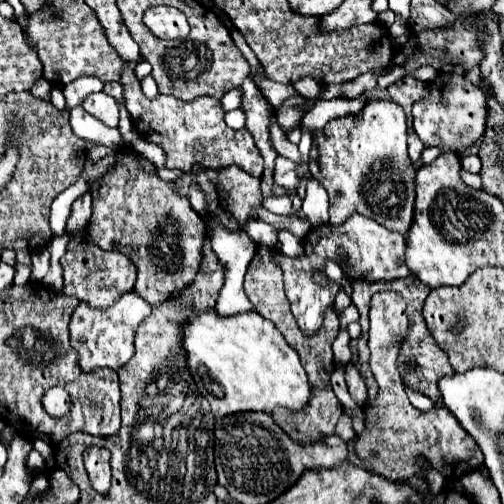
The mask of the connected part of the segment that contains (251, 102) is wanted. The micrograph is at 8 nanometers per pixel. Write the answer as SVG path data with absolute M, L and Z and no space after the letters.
M246 78L240 88L242 88L242 106L240 108L246 114L246 128L254 136L256 148L260 150L260 154L264 158L262 192L264 192L264 196L270 196L270 184L272 184L272 172L274 172L274 160L276 160L276 150L270 142L270 132L268 132L270 108L252 78Z

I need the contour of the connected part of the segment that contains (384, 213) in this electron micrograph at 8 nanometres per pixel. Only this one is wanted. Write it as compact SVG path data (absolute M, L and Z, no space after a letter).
M372 98L362 112L334 118L320 132L314 132L310 174L330 196L330 224L344 224L352 214L362 214L400 234L412 226L416 168L406 152L404 110L392 100Z

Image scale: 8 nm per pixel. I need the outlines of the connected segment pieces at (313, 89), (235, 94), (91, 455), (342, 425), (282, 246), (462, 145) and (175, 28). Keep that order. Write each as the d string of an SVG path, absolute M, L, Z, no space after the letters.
M302 78L294 84L294 88L306 98L306 100L316 100L320 94L320 84L314 82L312 78Z
M240 88L230 90L230 92L228 92L220 102L222 102L224 112L228 112L228 110L236 110L236 108L240 106Z
M88 448L84 452L84 466L94 490L106 494L110 488L110 452L106 448Z
M342 412L340 422L336 424L336 434L338 434L342 440L346 440L346 442L356 436L356 432L354 432L354 428L352 428L352 416L350 416L350 414Z
M278 232L278 250L284 256L300 256L304 252L304 244L300 238L296 238L292 232Z
M438 74L432 84L440 84L440 94L434 98L432 94L420 102L414 102L414 130L420 136L426 148L436 146L442 152L452 150L460 154L476 144L476 140L484 134L486 128L486 100L480 86L472 84L464 76L456 74Z
M170 6L149 8L143 16L143 22L160 40L184 40L190 32L186 16Z

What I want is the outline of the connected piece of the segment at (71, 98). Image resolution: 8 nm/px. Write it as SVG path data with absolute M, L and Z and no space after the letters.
M82 76L74 82L70 82L68 86L64 86L64 98L66 98L66 106L74 108L80 106L84 102L84 98L92 92L100 92L104 88L104 84L96 78L96 76Z

